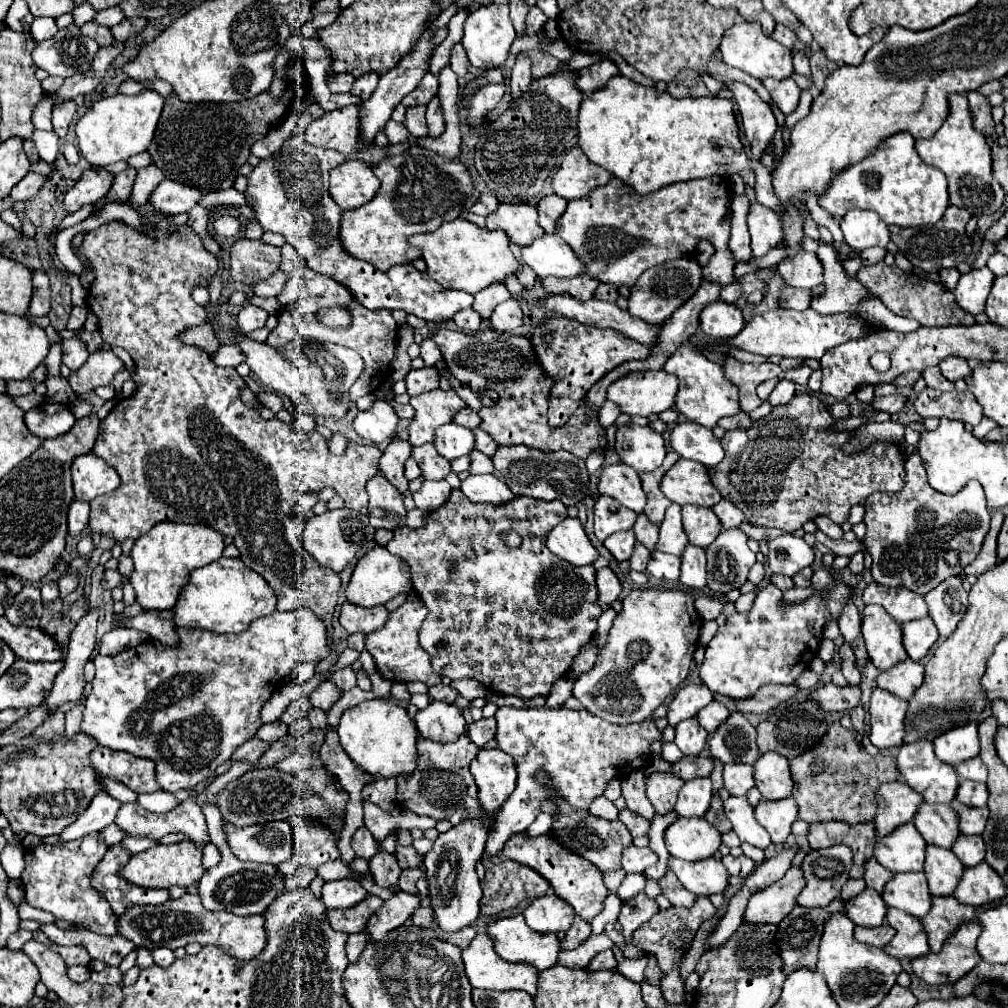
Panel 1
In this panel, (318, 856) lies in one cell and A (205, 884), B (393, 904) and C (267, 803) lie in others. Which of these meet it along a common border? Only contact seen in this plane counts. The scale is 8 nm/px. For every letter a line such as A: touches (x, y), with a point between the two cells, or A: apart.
A: touches (280, 873)
B: apart
C: touches (303, 817)

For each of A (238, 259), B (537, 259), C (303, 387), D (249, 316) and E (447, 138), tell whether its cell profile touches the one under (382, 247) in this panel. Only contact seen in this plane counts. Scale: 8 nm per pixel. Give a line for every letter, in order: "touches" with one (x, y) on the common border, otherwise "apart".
A: apart
B: apart
C: apart
D: apart
E: touches (436, 153)

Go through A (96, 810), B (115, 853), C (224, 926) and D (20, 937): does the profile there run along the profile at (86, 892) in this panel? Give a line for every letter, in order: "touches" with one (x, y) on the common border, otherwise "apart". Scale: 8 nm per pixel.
A: touches (79, 838)
B: touches (98, 889)
C: touches (117, 925)
D: apart

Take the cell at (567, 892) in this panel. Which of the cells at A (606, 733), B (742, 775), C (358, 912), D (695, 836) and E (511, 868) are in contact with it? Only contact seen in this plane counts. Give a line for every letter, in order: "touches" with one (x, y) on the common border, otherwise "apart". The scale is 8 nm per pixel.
A: touches (509, 838)
B: apart
C: apart
D: apart
E: touches (529, 867)

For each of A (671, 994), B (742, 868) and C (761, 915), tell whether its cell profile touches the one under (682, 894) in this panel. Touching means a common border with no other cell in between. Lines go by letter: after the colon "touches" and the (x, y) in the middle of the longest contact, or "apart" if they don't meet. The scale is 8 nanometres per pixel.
A: touches (685, 906)
B: apart
C: apart

